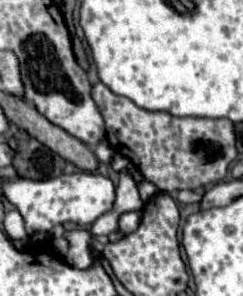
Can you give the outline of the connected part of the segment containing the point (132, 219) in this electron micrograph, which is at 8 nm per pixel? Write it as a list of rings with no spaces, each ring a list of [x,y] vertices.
[[[141,211],[121,213],[121,217],[119,217],[119,229],[121,229],[121,233],[123,235],[133,233],[139,227],[139,221],[141,221]]]

